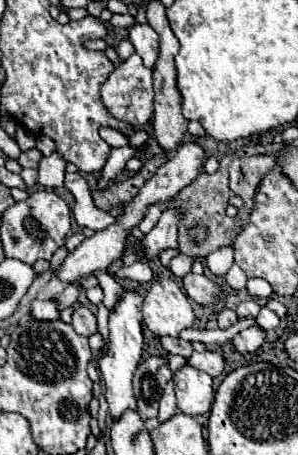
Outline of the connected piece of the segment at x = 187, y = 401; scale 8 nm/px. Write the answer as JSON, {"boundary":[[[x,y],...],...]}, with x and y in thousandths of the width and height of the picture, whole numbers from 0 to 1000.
{"boundary":[[[617,804],[584,818],[577,835],[584,835],[591,875],[597,875],[597,897],[617,910],[638,910],[638,914],[698,910],[718,879],[711,826],[644,804]]]}

